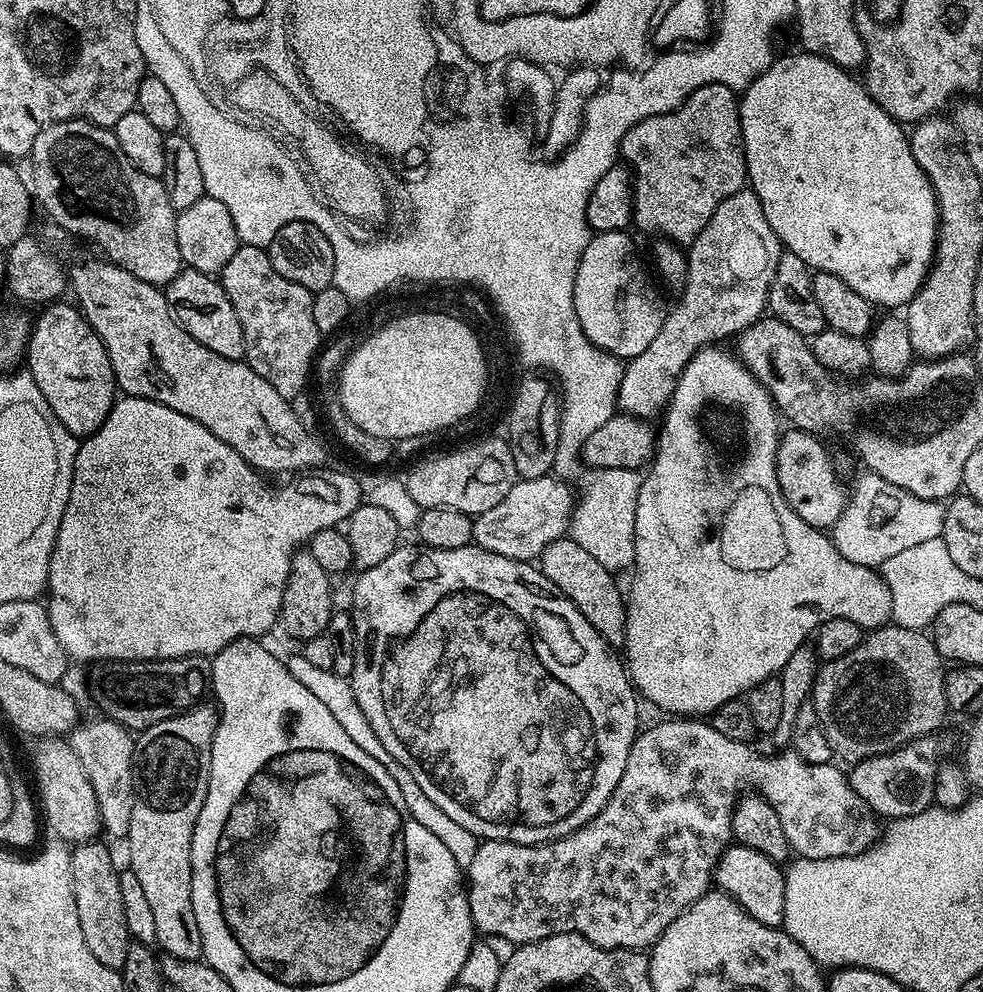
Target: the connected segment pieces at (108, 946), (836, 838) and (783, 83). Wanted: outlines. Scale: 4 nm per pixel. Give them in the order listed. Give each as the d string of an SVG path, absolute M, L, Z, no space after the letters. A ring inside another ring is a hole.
M99 839L75 845L71 849L70 870L74 886L74 906L78 906L78 922L82 922L82 938L90 946L90 954L102 962L119 970L126 962L126 950L130 937L126 930L126 914L122 910L122 886L120 872L112 861L112 852Z
M791 750L780 754L784 760L776 764L776 780L760 780L755 791L770 802L774 814L782 818L788 847L797 857L821 860L857 856L879 840L881 821L872 808L858 798L847 775L840 773L835 763L811 764Z
M803 50L797 51L797 56L784 56L773 59L772 65L759 76L759 78L745 88L739 97L740 102L740 125L742 126L742 138L744 139L744 161L748 167L747 183L750 185L750 191L757 196L762 202L762 214L766 214L766 222L770 222L770 230L774 230L774 234L780 239L781 245L787 251L798 254L798 258L802 258L802 262L806 262L808 267L816 272L829 272L835 274L836 277L842 278L842 282L846 282L846 286L850 286L850 290L854 290L854 294L862 294L862 298L866 298L868 303L873 306L881 304L884 310L896 310L896 307L906 306L914 298L916 291L924 284L924 279L928 277L928 270L932 267L932 258L936 255L936 229L938 227L938 217L936 214L936 195L930 186L930 182L926 178L926 174L922 170L922 166L918 166L918 162L912 153L912 142L907 131L903 132L901 121L893 120L890 114L886 114L886 110L882 110L878 106L878 102L874 102L874 98L868 93L868 89L864 87L859 79L856 80L851 71L847 68L840 68L834 62L830 62L821 56L815 56L812 52Z

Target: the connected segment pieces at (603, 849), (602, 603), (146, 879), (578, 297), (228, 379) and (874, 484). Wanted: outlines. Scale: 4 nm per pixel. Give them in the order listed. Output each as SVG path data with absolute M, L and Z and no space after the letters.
M634 742L630 746L630 758L626 758L626 770L622 770L622 778L618 786L614 786L614 794L610 794L604 809L589 824L583 824L576 832L563 836L561 840L554 840L551 844L515 844L509 840L480 840L474 850L474 862L470 862L466 870L468 901L475 931L485 932L483 935L488 938L501 936L502 939L509 940L509 945L512 946L529 944L535 940L550 938L554 934L577 932L599 948L651 949L656 939L666 930L666 926L670 926L674 918L682 915L689 906L698 902L698 898L702 898L705 892L709 891L714 880L716 864L720 861L721 854L733 843L732 819L728 812L716 812L716 816L712 816L712 812L704 808L708 800L684 800L684 824L680 824L680 808L676 808L680 800L676 800L676 796L668 796L668 800L664 800L664 792L668 792L668 788L672 788L672 792L684 792L684 788L692 788L692 780L680 780L680 784L676 784L676 780L672 780L672 768L664 768L664 748L640 748L640 744Z
M565 538L550 542L550 546L542 550L538 567L546 578L550 578L550 582L554 582L554 586L558 586L558 590L562 590L562 594L566 594L566 598L570 598L570 602L574 602L574 606L578 606L578 610L582 610L582 614L586 614L586 622L590 622L590 626L602 634L610 647L623 649L628 617L626 596L622 588L620 592L616 585L617 577L608 572L602 562L596 561L588 551L582 550L578 542Z
M201 702L195 708L180 712L174 718L166 718L162 722L152 724L135 737L132 755L136 801L134 810L130 814L130 830L126 837L127 867L137 876L146 894L154 917L154 934L159 951L164 956L173 956L179 960L198 960L204 954L202 934L198 934L198 918L194 918L192 901L192 839L198 814L202 814L202 806L206 802L214 734L220 721L217 709L209 704Z
M627 231L595 233L586 250L582 250L574 278L574 310L586 338L590 338L594 346L616 356L621 362L634 359L638 354L642 354L642 350L646 350L646 346L650 346L650 342L654 342L658 330L662 330L666 315L666 303L664 304L663 298L656 293L656 288L652 285L653 277L650 272L648 277L648 272L636 253L636 244L628 235Z
M84 260L70 268L70 292L76 295L75 303L90 322L94 334L102 338L102 346L106 346L114 370L116 387L123 395L162 402L162 406L170 406L170 410L178 410L178 414L202 422L214 438L222 438L226 446L238 450L257 473L300 472L303 468L316 468L323 462L323 446L308 433L289 400L282 398L262 374L255 372L244 360L222 358L222 354L214 354L214 350L202 346L202 342L194 342L177 320L167 295L157 285L142 282L142 278L134 278L130 270L100 260Z
M864 470L861 473L856 485L851 485L848 505L830 529L832 545L842 558L858 566L879 569L886 558L909 546L919 546L922 542L930 542L930 538L943 536L945 505L941 501L918 498L873 472Z

